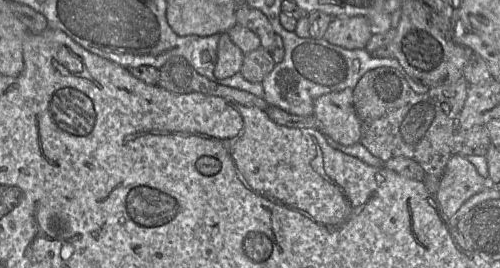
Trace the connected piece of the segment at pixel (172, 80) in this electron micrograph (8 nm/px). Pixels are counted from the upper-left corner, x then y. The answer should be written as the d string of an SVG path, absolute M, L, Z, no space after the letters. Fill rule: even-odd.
M183 57L170 58L158 69L158 72L157 85L173 93L201 92L230 99L244 106L257 107L264 111L268 107L264 98L238 88L218 84L200 75Z

